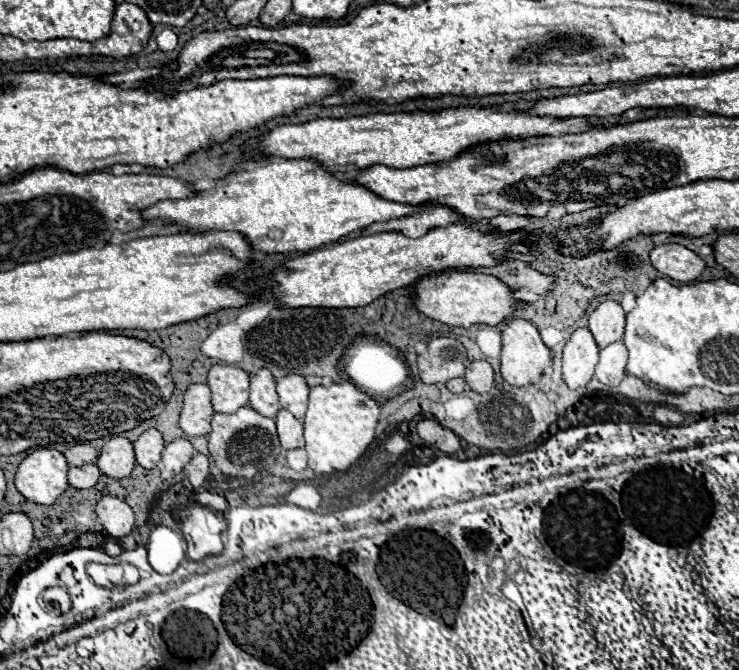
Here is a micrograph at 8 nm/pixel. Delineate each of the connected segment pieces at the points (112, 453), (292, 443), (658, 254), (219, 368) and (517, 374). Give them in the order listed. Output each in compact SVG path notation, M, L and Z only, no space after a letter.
M124 436L110 438L100 450L98 460L96 460L96 466L100 468L100 472L110 478L130 476L134 464L136 464L136 456L134 456L132 442Z
M280 410L276 416L276 428L278 428L278 438L284 450L292 448L302 448L304 446L304 436L302 436L302 422L296 420L290 412Z
M680 244L656 246L650 252L650 262L658 272L676 282L696 282L706 268L706 262L698 254Z
M214 364L206 384L212 390L214 412L232 414L248 404L248 374L238 366Z
M514 318L502 330L502 378L520 388L532 384L544 368L552 362L550 348L540 340L538 328L528 322Z

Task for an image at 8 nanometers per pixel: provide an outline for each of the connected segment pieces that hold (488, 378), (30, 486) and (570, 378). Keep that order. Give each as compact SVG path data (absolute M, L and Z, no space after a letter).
M484 360L478 362L466 362L466 374L464 374L466 384L478 392L478 394L486 394L492 388L494 382L494 372L492 366Z
M54 448L32 450L14 476L18 492L36 504L54 504L68 488L68 462L64 454Z
M580 328L570 336L564 346L562 358L562 374L568 388L578 390L592 380L598 362L598 352L600 348L596 346L588 328Z

